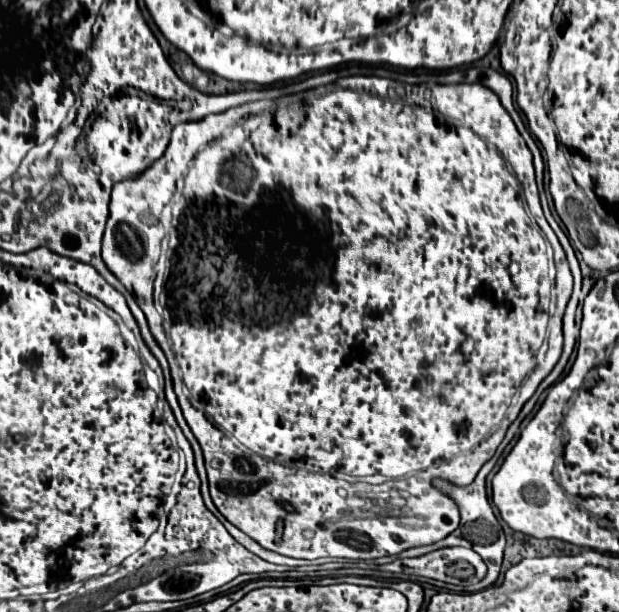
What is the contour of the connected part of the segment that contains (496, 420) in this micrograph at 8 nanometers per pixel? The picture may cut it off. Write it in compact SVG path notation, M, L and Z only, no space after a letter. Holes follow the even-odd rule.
M363 75L343 77L335 83L321 85L321 87L301 91L295 95L287 95L281 99L253 101L253 103L245 103L245 105L227 109L225 113L219 113L219 135L221 135L221 149L215 149L215 115L207 115L201 121L179 123L173 129L171 143L169 143L169 147L161 159L157 159L139 177L129 179L129 181L121 181L113 187L111 203L109 203L109 219L107 219L107 227L105 227L105 235L103 235L103 261L115 273L115 277L127 287L127 291L137 299L137 305L141 307L141 311L145 313L145 317L149 321L149 329L151 329L153 337L157 339L157 343L165 351L167 361L171 365L171 375L175 377L175 387L177 387L177 393L181 399L179 403L185 411L189 411L183 417L185 417L187 425L191 427L193 435L197 437L201 449L209 449L209 447L205 447L207 443L213 445L215 431L221 431L227 439L226 441L231 441L231 443L223 443L223 453L219 453L219 457L217 457L219 463L215 465L215 471L221 471L221 473L215 473L215 495L211 495L215 507L219 509L219 513L227 521L231 521L235 527L239 527L243 533L247 533L251 539L255 539L261 547L275 551L275 553L281 553L281 555L287 555L287 557L295 557L295 559L319 559L319 557L343 557L343 559L353 559L353 561L377 559L383 555L397 555L409 547L429 545L429 543L441 541L445 535L449 535L451 531L457 529L461 517L459 517L457 503L449 495L445 495L443 491L433 487L433 479L443 479L443 481L457 485L457 487L469 485L475 479L475 475L479 473L479 469L493 457L493 453L503 441L509 425L519 415L523 403L535 393L537 385L551 373L551 369L555 367L555 363L559 361L563 351L563 316L572 294L573 276L565 252L544 216L535 180L533 155L529 151L529 147L525 145L525 139L517 131L517 127L515 127L513 119L507 115L507 111L503 111L499 97L493 91L489 91L482 83L413 85L413 87L405 85L405 97L401 99L395 93L393 81L379 79L379 77L363 77ZM168 278L175 279L175 297L173 297L173 289L171 289L169 306L158 300L158 298L168 298L169 296L164 284Z

